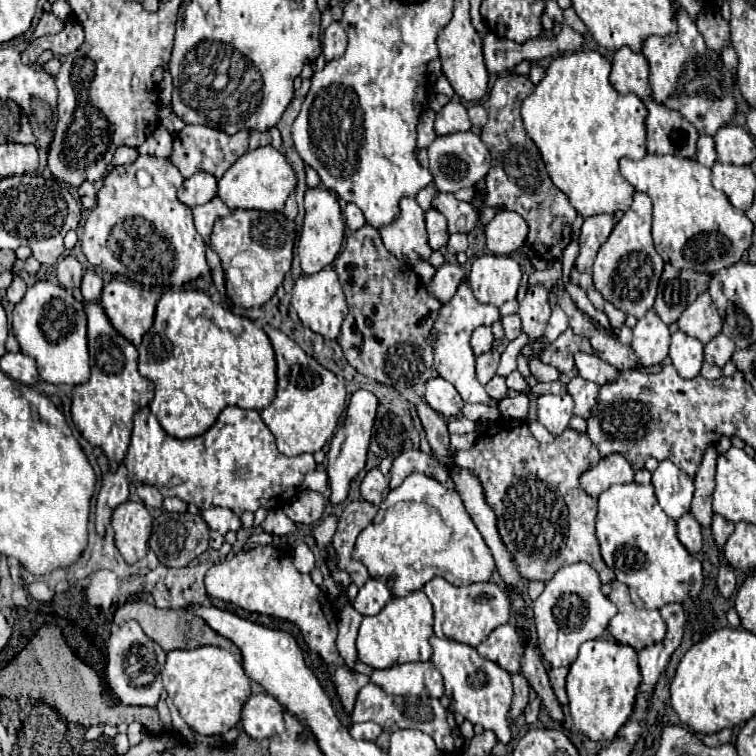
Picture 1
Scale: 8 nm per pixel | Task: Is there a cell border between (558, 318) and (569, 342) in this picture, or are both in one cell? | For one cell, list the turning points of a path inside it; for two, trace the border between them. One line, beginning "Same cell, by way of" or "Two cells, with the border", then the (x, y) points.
Two cells, with the border (548, 344), (553, 343), (563, 331), (570, 328)

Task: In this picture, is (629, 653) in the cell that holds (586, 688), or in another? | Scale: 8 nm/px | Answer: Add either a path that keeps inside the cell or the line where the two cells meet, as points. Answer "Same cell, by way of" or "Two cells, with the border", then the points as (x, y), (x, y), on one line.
Same cell, by way of (587, 682), (614, 676)

